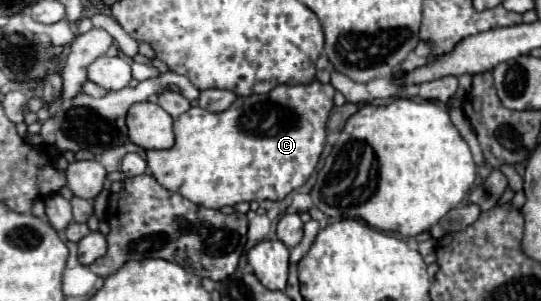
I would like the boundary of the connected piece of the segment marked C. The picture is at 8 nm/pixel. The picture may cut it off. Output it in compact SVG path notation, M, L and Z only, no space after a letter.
M320 81L308 85L280 85L264 95L238 97L232 107L222 113L210 113L200 107L190 107L174 121L176 141L170 149L146 149L146 163L154 179L168 191L180 193L196 205L222 209L240 201L280 201L290 191L298 189L312 175L326 143L326 121L334 107L334 87Z

